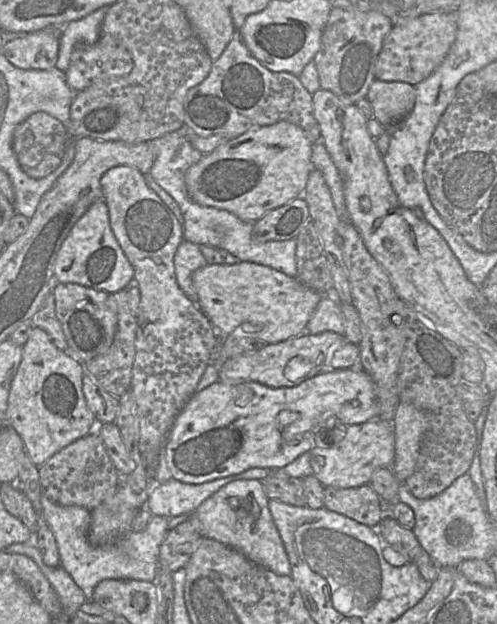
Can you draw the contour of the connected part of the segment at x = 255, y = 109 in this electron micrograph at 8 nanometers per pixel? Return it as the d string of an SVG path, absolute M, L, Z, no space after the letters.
M235 29L231 37L230 42L224 49L223 53L218 59L212 62L211 69L207 77L196 86L190 88L187 91L185 101L184 101L184 124L185 127L192 133L200 137L210 137L212 135L223 135L227 138L234 139L248 130L258 127L258 126L267 126L275 124L279 121L287 121L294 125L300 127L309 137L309 139L314 143L321 142L320 127L313 114L313 99L312 94L307 91L304 86L301 84L299 78L289 72L272 72L265 68L256 58L254 58L246 47L239 29Z

